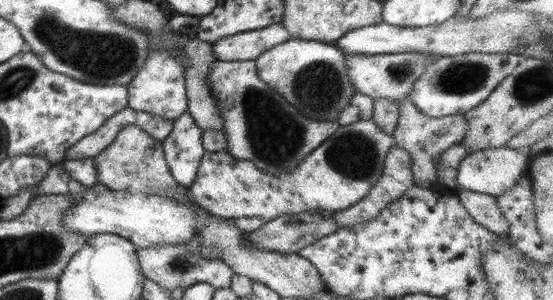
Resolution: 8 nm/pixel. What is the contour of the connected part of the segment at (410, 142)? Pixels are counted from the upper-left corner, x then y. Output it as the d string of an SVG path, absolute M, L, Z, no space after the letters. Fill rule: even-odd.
M408 97L399 100L398 120L392 138L394 144L399 148L403 148L407 152L407 156L409 156L413 185L428 188L433 181L437 180L436 169L432 167L433 156L441 154L445 149L451 147L453 143L459 144L459 141L465 135L465 131L467 131L467 120L462 115L429 118L414 106Z

